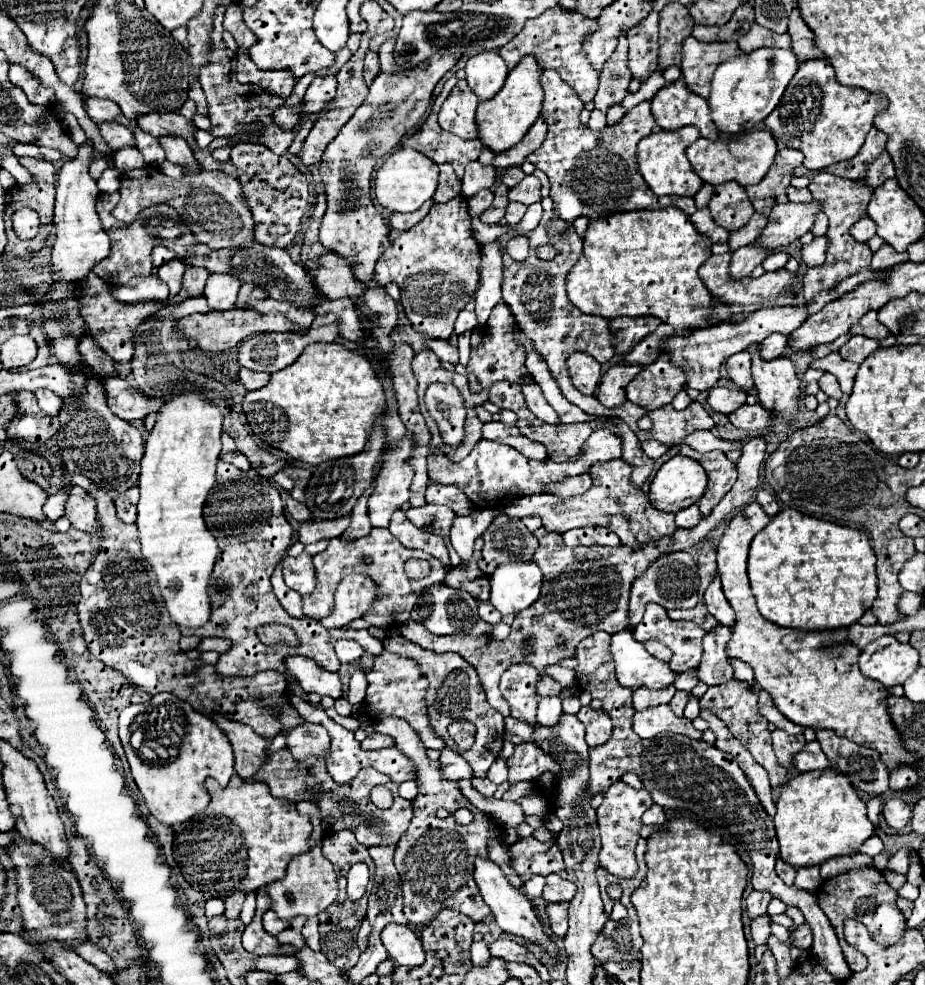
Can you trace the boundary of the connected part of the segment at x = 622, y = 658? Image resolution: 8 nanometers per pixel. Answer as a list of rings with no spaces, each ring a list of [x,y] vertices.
[[[620,630],[612,634],[610,654],[616,664],[616,678],[628,688],[666,688],[674,682],[676,674],[666,662],[652,658],[642,644],[632,638],[630,630]]]

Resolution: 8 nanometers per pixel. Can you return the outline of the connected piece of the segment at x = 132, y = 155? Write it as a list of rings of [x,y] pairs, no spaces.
[[[124,146],[120,150],[116,150],[114,154],[114,164],[120,172],[126,172],[126,170],[132,170],[132,168],[138,168],[138,166],[144,166],[144,158],[140,156],[140,152],[134,148],[134,146]]]

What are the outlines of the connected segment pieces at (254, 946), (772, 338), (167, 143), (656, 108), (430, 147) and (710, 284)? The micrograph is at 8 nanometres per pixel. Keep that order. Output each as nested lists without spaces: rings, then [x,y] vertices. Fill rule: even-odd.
[[[264,886],[256,892],[256,902],[258,902],[258,908],[256,908],[256,916],[254,920],[246,926],[244,934],[242,934],[242,944],[244,948],[250,952],[250,954],[276,954],[276,950],[280,950],[280,944],[276,942],[276,938],[272,934],[268,934],[264,928],[262,928],[262,914],[264,910],[268,910],[270,906],[270,900],[268,896],[264,894]]]
[[[770,334],[764,342],[762,342],[762,358],[776,358],[782,356],[786,352],[788,346],[788,336],[784,334]]]
[[[160,136],[160,146],[166,152],[166,160],[174,164],[182,164],[184,168],[190,166],[190,172],[200,172],[200,166],[192,154],[192,148],[188,146],[186,138],[180,136]]]
[[[684,80],[666,84],[652,98],[652,114],[656,124],[664,130],[676,130],[682,126],[696,126],[708,140],[718,138],[718,128],[710,118],[708,102],[692,94]]]
[[[438,106],[432,108],[430,116],[426,118],[424,126],[416,132],[416,136],[406,140],[408,148],[420,150],[422,154],[426,154],[428,158],[432,158],[438,164],[442,164],[442,162],[452,164],[456,176],[462,178],[466,164],[472,160],[478,160],[482,142],[478,138],[462,140],[462,138],[442,130],[436,120],[436,114],[438,114]]]
[[[722,254],[722,256],[710,256],[698,270],[702,282],[706,284],[706,288],[716,294],[716,298],[720,298],[720,302],[724,304],[738,304],[738,306],[762,306],[762,304],[770,304],[772,300],[776,300],[778,296],[784,296],[796,282],[796,274],[788,272],[786,268],[782,270],[774,270],[774,272],[764,272],[760,278],[742,278],[742,280],[734,280],[728,274],[728,266],[730,266],[730,254]]]

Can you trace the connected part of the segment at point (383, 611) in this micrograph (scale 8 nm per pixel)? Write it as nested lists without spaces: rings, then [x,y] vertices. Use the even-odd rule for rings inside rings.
[[[374,528],[370,534],[362,536],[362,538],[356,538],[356,540],[346,540],[342,536],[336,536],[336,538],[330,538],[328,540],[328,548],[324,552],[318,552],[314,556],[314,568],[316,568],[316,576],[318,576],[318,584],[316,584],[316,590],[308,596],[304,596],[302,604],[304,604],[304,614],[308,618],[326,618],[332,614],[334,610],[334,592],[336,592],[336,586],[340,584],[340,580],[352,572],[358,572],[358,574],[366,574],[370,576],[378,586],[380,586],[380,598],[374,602],[374,606],[364,614],[364,620],[370,624],[370,626],[378,626],[378,628],[384,628],[384,630],[394,630],[394,628],[400,628],[404,622],[410,620],[410,612],[416,604],[416,598],[422,594],[424,588],[436,584],[436,582],[444,582],[444,576],[446,576],[446,570],[442,566],[440,560],[436,560],[434,556],[422,552],[422,550],[410,550],[406,548],[398,538],[394,538],[390,534],[388,528]],[[408,558],[424,558],[430,562],[432,570],[430,574],[424,578],[424,580],[410,580],[406,574],[404,574],[404,562]]]

